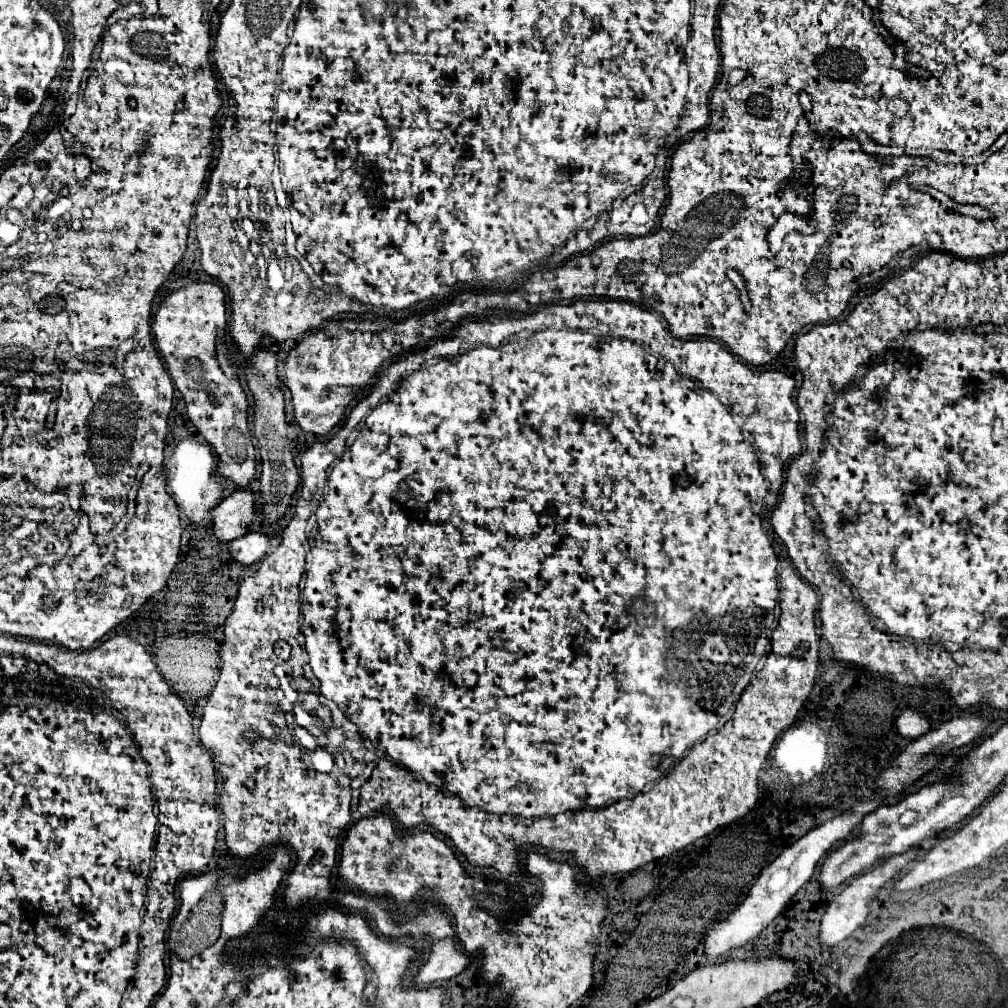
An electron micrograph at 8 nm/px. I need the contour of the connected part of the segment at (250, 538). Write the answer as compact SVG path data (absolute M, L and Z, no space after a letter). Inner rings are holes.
M249 531L249 533L245 533L245 537L239 537L237 541L231 541L229 551L231 551L231 557L237 563L251 565L251 563L257 563L267 553L269 541L271 541L271 537L267 533Z

